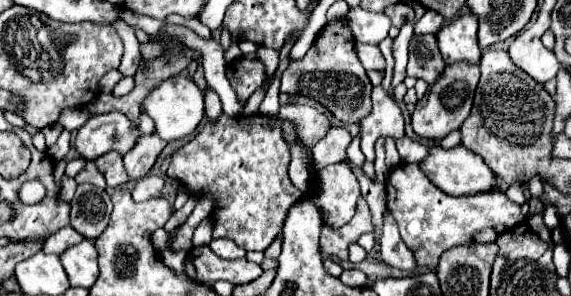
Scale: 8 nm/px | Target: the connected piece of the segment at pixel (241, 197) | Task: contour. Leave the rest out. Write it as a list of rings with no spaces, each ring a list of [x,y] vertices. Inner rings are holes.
[[[281,105],[279,115],[275,117],[261,115],[261,113],[249,115],[249,117],[245,115],[229,117],[221,113],[217,121],[207,121],[195,139],[191,139],[179,151],[173,153],[167,175],[177,179],[183,185],[183,189],[191,193],[193,197],[213,201],[213,211],[211,211],[213,237],[229,237],[247,251],[265,251],[281,233],[281,227],[287,219],[287,211],[297,201],[315,197],[317,187],[311,187],[309,191],[299,191],[289,179],[287,171],[289,171],[289,161],[291,161],[291,145],[283,137],[285,121],[295,123],[295,137],[307,149],[311,149],[319,139],[323,139],[331,127],[329,119],[309,105]]]

